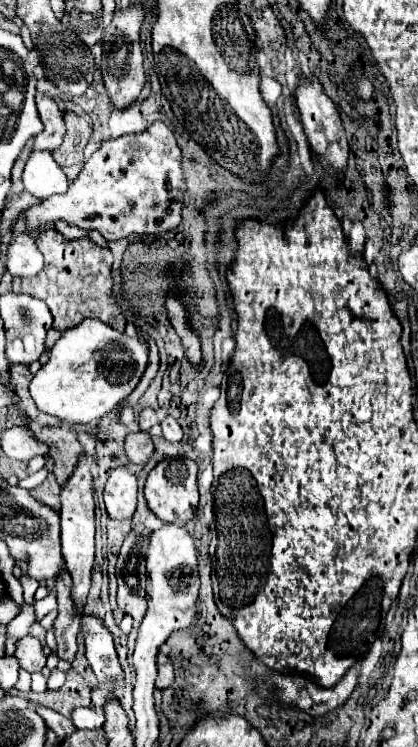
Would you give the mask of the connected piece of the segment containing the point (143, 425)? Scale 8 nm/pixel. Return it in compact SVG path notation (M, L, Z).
M143 408L137 416L137 422L139 422L139 428L141 430L149 430L151 426L155 426L159 420L157 420L157 412L153 408Z

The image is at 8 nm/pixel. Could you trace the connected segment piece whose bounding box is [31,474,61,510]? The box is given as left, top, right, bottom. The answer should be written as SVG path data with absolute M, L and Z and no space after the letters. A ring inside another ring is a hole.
M49 474L43 484L39 484L37 488L31 490L31 494L33 494L37 500L41 500L43 504L49 504L51 508L59 510L59 490L61 490L61 488L59 488L55 476Z

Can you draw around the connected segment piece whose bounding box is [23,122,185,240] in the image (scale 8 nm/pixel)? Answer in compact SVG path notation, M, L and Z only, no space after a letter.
M153 122L141 134L103 142L65 194L29 206L23 218L31 234L53 226L57 220L85 230L97 230L105 240L129 238L131 234L161 234L181 222L183 194L181 150L173 132L163 122Z

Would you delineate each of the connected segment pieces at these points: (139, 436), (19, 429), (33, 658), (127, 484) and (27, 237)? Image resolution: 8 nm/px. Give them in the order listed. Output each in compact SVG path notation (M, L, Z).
M129 432L125 438L125 454L133 464L147 462L153 452L153 442L147 432Z
M13 426L3 430L1 434L1 448L13 460L29 462L33 456L47 456L47 446L41 444L33 434L25 432L25 426Z
M25 636L17 642L15 658L19 660L21 668L27 672L41 672L41 668L45 666L45 660L47 660L41 650L39 640L33 636Z
M127 466L115 468L105 484L103 500L111 518L131 518L137 506L137 476Z
M25 232L11 238L7 246L7 268L13 278L31 278L43 268L41 252L31 234Z

